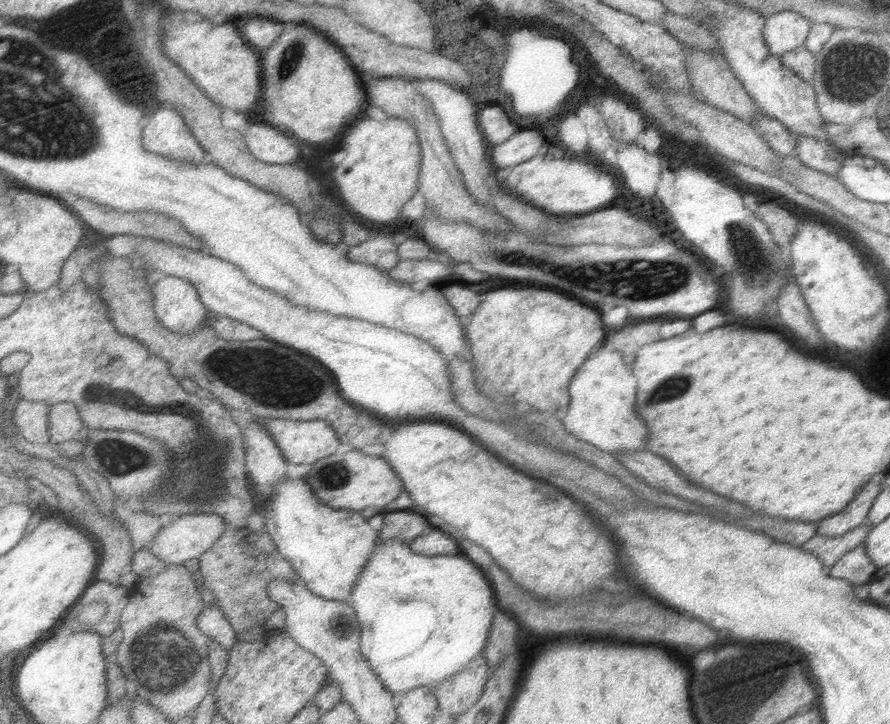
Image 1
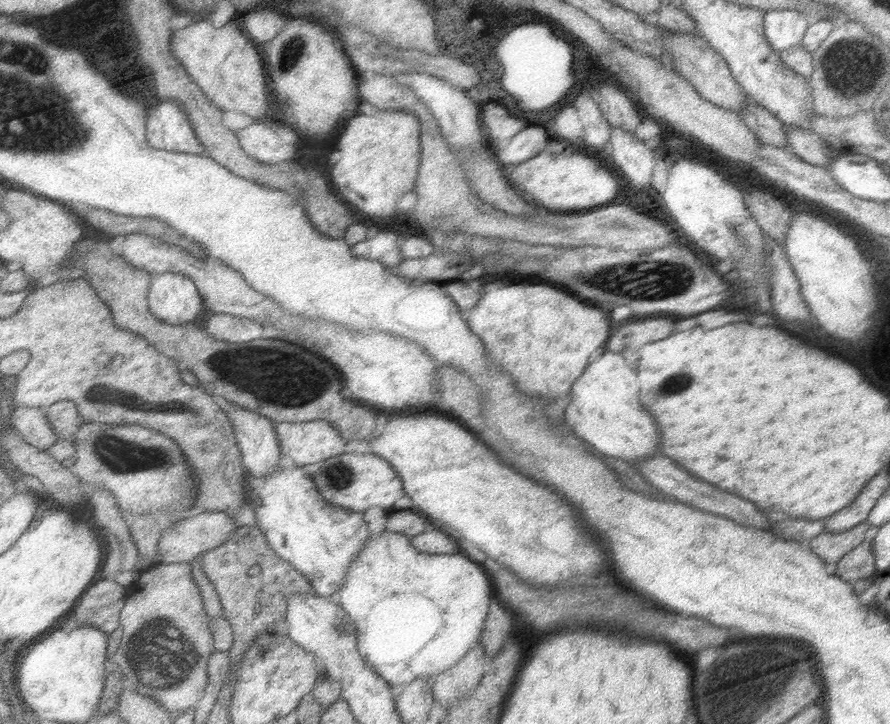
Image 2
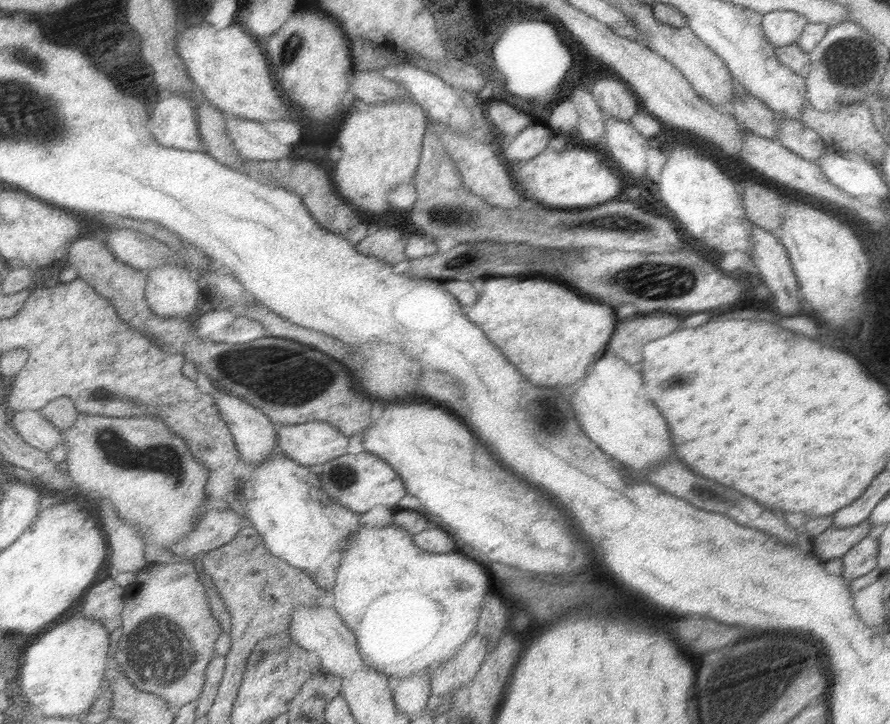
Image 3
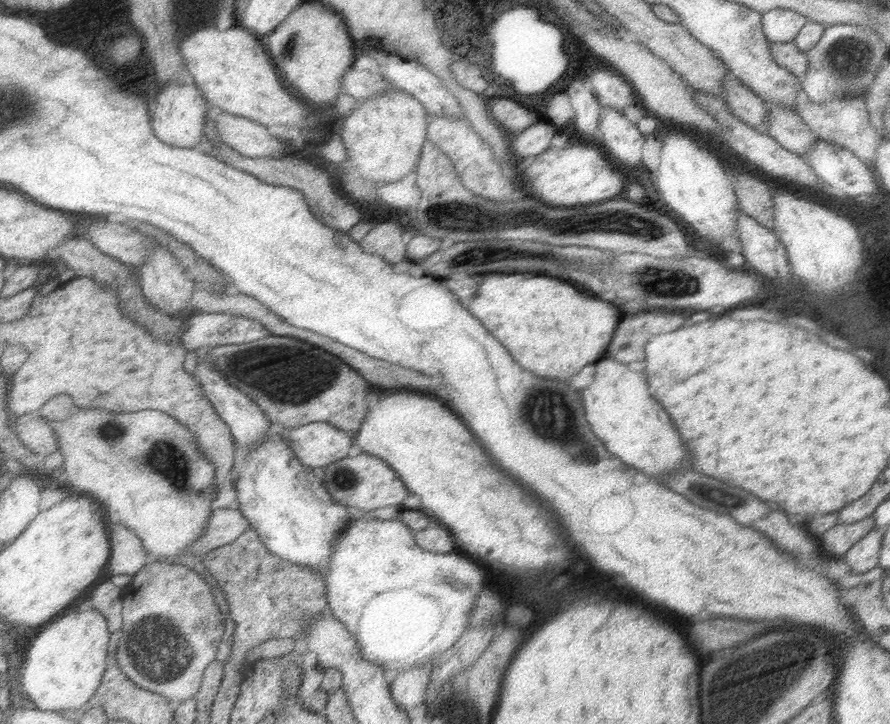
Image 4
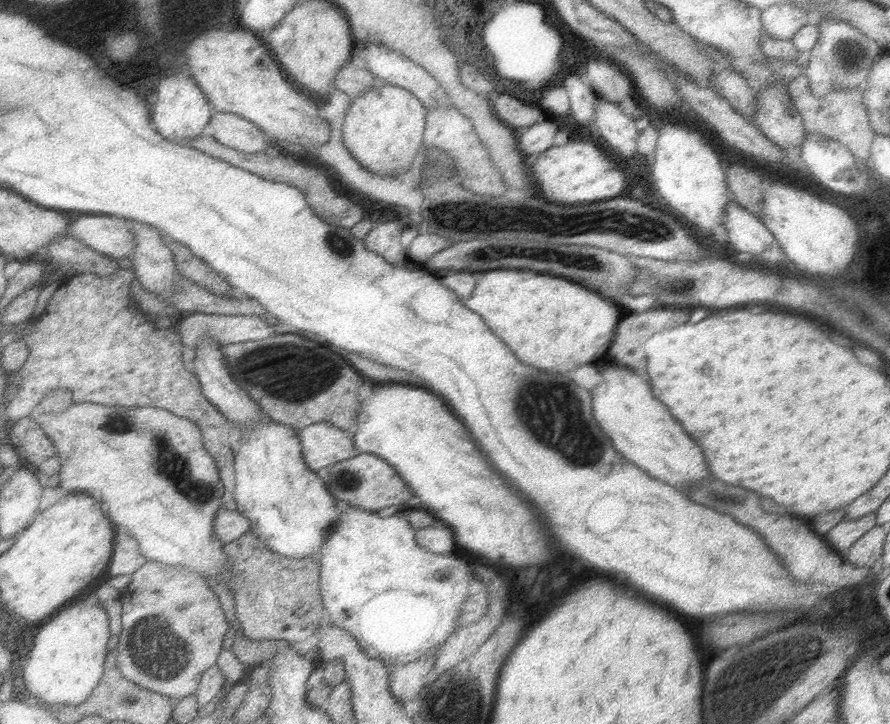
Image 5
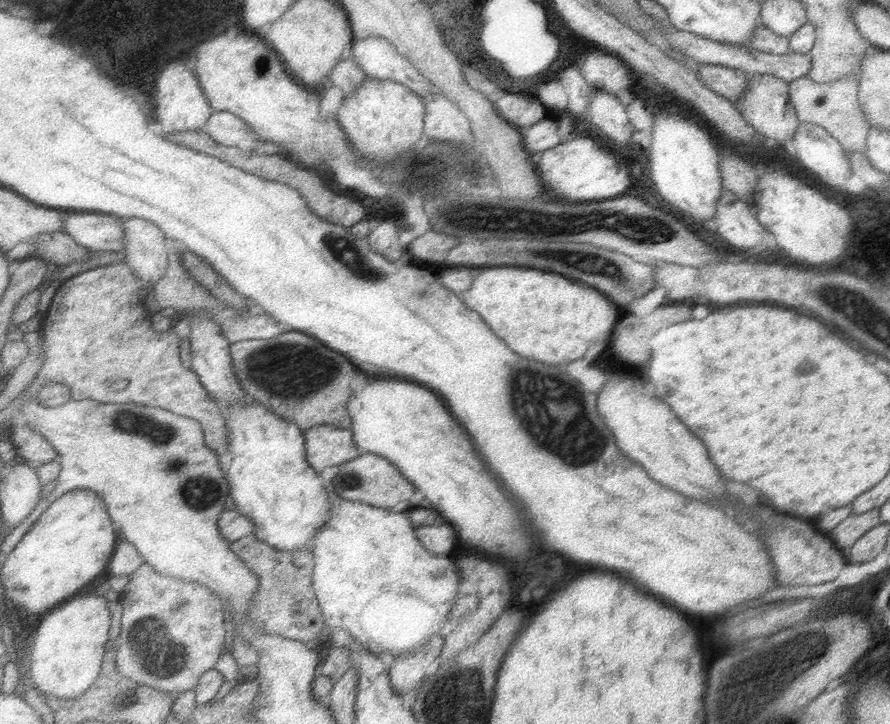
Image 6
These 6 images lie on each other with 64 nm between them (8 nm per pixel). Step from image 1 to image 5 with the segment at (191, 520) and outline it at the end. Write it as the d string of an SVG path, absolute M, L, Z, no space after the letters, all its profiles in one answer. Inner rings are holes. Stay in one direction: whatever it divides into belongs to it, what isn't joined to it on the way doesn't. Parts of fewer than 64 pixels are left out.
M223 506L219 510L215 530L219 540L223 540L225 544L231 544L243 538L245 534L249 534L253 530L253 522L243 512L239 512L237 506Z

